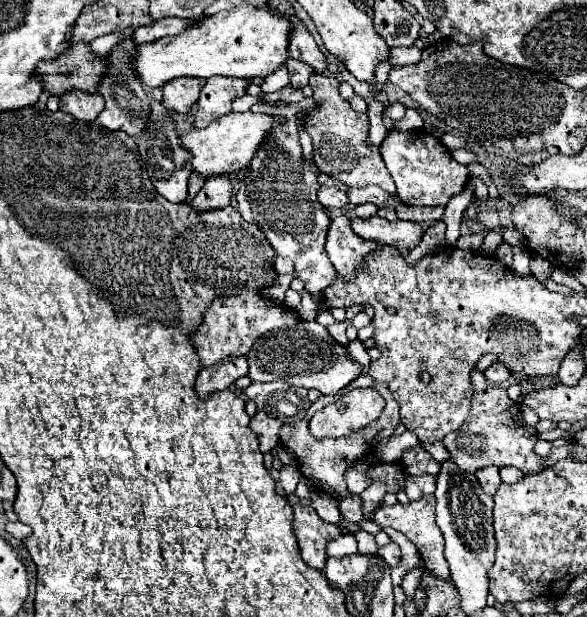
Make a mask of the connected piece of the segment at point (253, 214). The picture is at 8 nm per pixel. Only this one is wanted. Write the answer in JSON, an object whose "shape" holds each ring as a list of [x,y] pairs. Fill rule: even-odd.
{"shape":[[[284,87],[274,93],[262,93],[262,101],[252,105],[250,111],[254,113],[270,113],[286,117],[286,127],[282,127],[282,131],[270,135],[270,139],[262,143],[262,151],[258,151],[254,163],[250,163],[240,183],[236,201],[240,215],[248,223],[260,227],[270,245],[274,245],[276,253],[280,257],[288,257],[294,261],[296,275],[306,283],[306,289],[312,293],[314,301],[318,303],[318,309],[324,309],[320,305],[322,301],[320,291],[326,289],[336,277],[334,265],[330,263],[324,249],[330,219],[326,215],[326,209],[316,199],[320,183],[316,179],[316,171],[302,157],[296,127],[296,115],[298,113],[306,115],[310,107],[314,107],[314,99],[304,97],[300,89],[292,87]],[[280,101],[284,101],[286,105],[276,105]]]}

